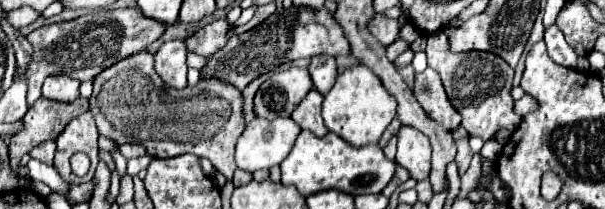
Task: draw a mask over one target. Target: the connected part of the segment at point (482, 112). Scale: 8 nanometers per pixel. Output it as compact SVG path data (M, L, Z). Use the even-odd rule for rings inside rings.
M444 33L428 35L428 67L432 67L446 89L446 95L454 109L462 115L462 125L470 133L470 137L482 137L484 141L492 139L500 127L516 131L520 125L520 117L514 113L514 99L510 95L514 69L502 61L498 55L472 51L472 53L452 53L446 45Z

